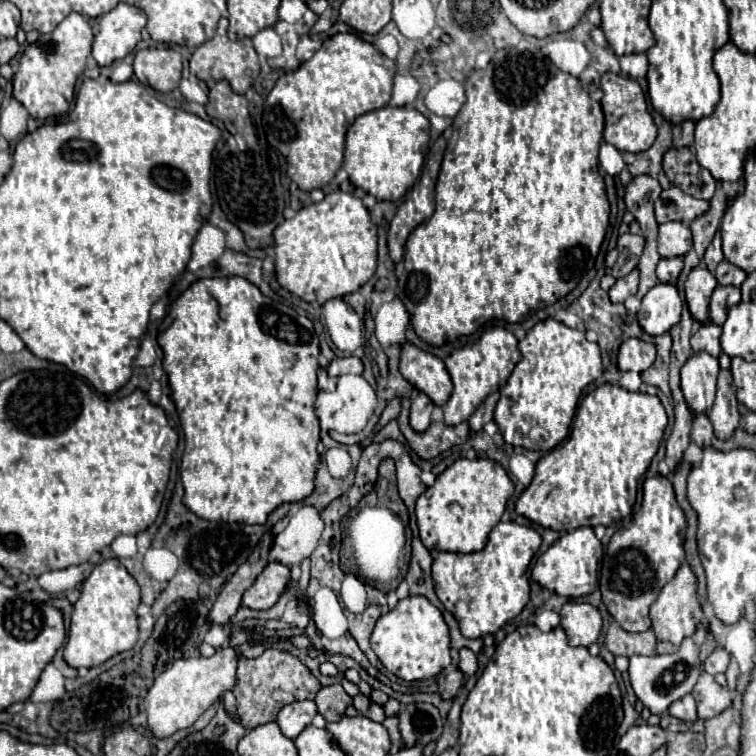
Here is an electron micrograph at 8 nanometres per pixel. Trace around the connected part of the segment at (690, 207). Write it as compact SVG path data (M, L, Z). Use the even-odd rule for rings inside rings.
M672 185L670 189L662 191L654 209L656 209L658 223L680 221L680 223L688 225L690 221L694 221L696 217L700 217L708 211L708 201L688 197L688 193L684 193L682 189Z

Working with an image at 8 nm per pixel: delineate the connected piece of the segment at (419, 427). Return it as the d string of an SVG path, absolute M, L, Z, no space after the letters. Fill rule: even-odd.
M416 393L412 399L412 409L410 409L410 425L416 433L422 433L430 427L430 413L434 409L434 403L424 395Z

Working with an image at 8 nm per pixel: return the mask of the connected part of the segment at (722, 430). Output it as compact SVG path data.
M722 369L718 375L718 391L716 391L716 401L714 407L708 415L714 427L714 435L722 441L730 439L732 433L736 431L740 423L740 413L738 413L738 401L736 401L736 387L732 383L732 373Z

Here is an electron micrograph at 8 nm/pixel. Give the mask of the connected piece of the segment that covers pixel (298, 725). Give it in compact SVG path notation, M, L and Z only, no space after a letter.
M296 701L296 703L280 709L276 723L278 723L284 737L296 739L312 723L314 715L316 715L314 701Z

